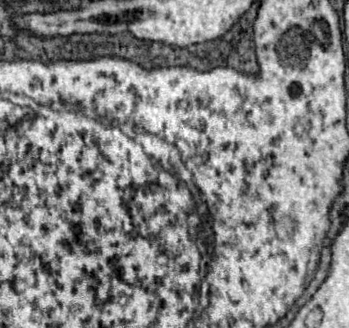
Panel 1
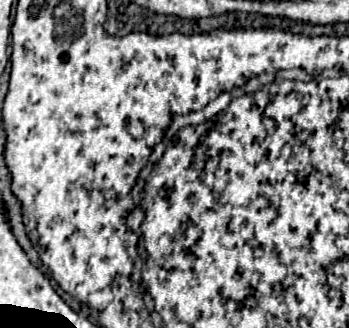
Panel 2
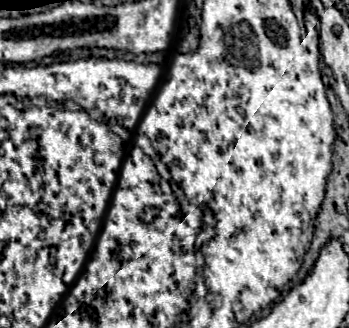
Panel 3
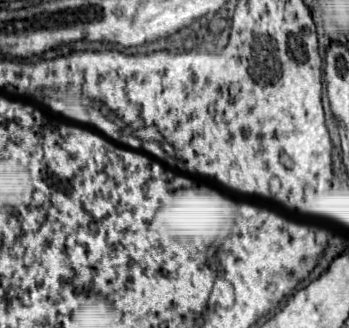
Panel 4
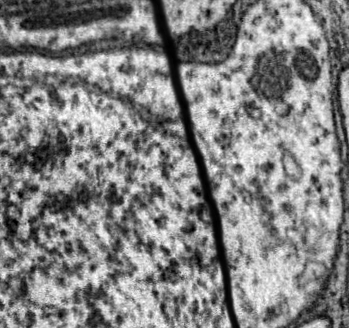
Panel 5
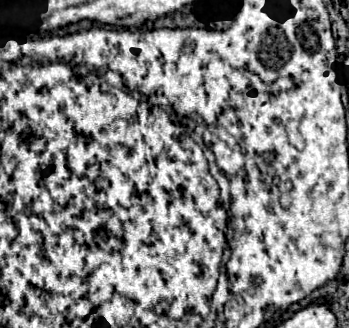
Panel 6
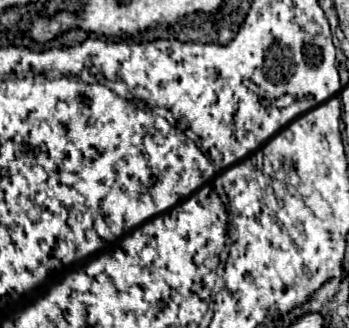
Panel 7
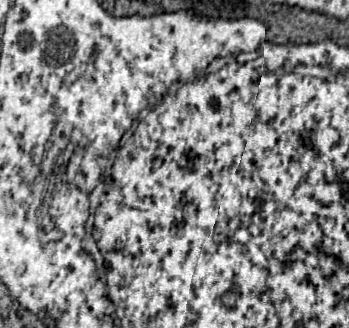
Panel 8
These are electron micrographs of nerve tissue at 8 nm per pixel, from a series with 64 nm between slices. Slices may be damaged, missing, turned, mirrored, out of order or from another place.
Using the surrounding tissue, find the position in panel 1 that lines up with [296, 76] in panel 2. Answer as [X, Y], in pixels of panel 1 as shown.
[61, 98]

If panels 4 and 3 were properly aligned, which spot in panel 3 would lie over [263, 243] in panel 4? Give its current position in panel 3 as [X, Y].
[251, 250]

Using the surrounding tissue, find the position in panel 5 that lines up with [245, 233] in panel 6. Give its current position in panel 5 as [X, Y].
[237, 262]

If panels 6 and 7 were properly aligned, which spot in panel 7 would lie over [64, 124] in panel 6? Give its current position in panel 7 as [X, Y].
[68, 141]

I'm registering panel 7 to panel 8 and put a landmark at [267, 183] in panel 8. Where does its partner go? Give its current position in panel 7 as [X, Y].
[67, 189]

